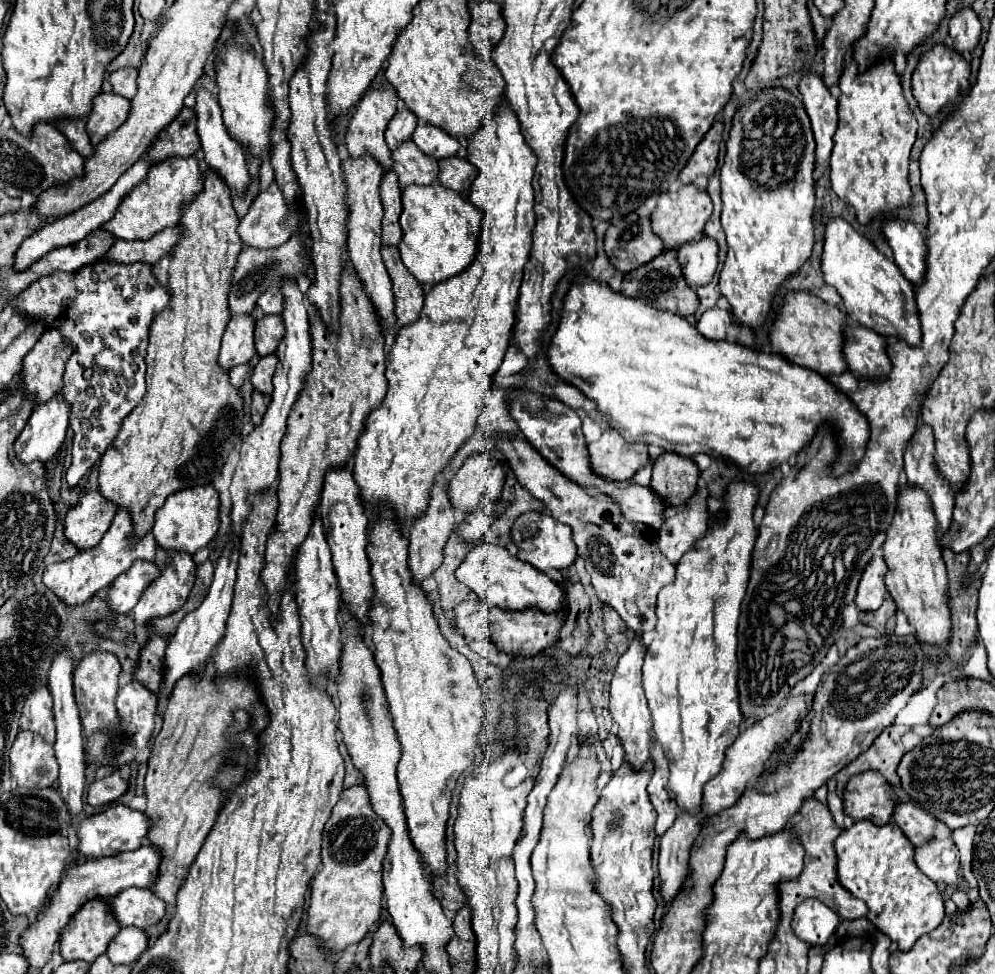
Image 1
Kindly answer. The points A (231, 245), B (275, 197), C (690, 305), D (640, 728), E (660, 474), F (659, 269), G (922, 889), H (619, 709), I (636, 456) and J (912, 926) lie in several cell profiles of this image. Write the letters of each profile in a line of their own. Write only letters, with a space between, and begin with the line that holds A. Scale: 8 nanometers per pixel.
A
B
C F
D H
E
G J
I

